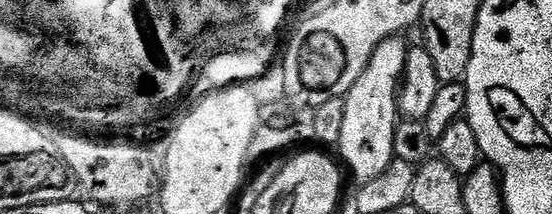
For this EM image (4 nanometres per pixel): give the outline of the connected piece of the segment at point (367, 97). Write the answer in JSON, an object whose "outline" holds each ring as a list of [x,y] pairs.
{"outline":[[[396,37],[381,41],[357,85],[349,89],[344,98],[344,120],[337,151],[343,154],[342,162],[359,178],[360,184],[368,183],[373,177],[381,177],[385,169],[395,160],[393,137],[395,126],[401,122],[397,96],[401,90],[401,80],[409,50],[406,38]]]}

